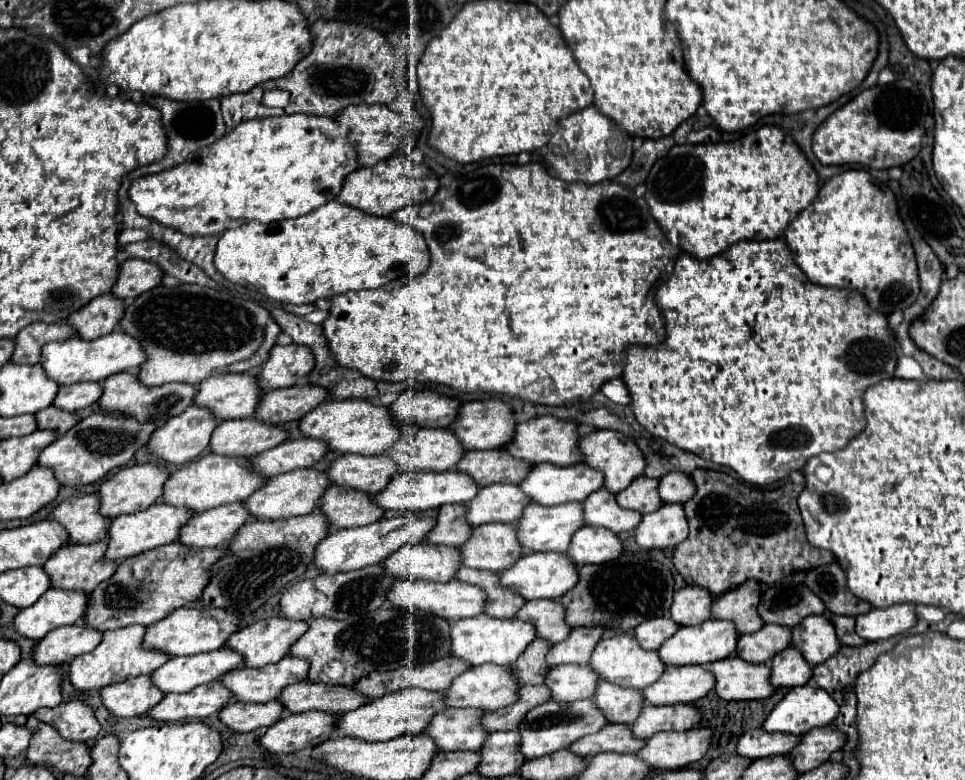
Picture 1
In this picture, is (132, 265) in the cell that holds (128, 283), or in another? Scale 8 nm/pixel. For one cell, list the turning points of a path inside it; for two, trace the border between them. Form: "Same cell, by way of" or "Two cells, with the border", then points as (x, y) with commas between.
Same cell, by way of (124, 280)

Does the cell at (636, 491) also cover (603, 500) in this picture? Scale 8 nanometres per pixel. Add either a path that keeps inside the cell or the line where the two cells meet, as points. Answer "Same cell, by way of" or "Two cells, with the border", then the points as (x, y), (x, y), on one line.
Two cells, with the border (616, 494), (617, 502), (622, 507), (625, 507), (629, 510), (640, 512), (643, 516)

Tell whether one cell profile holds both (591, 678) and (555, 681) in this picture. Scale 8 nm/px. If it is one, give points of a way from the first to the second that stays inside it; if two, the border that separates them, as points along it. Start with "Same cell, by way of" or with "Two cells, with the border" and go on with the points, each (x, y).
Same cell, by way of (571, 672)

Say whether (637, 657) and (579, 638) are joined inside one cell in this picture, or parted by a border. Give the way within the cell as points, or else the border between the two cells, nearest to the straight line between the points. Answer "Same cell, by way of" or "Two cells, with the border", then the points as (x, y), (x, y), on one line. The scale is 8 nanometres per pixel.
Two cells, with the border (589, 664), (589, 660), (591, 659), (594, 649), (597, 647), (597, 644), (601, 641), (601, 638), (603, 638), (603, 636), (607, 634)

